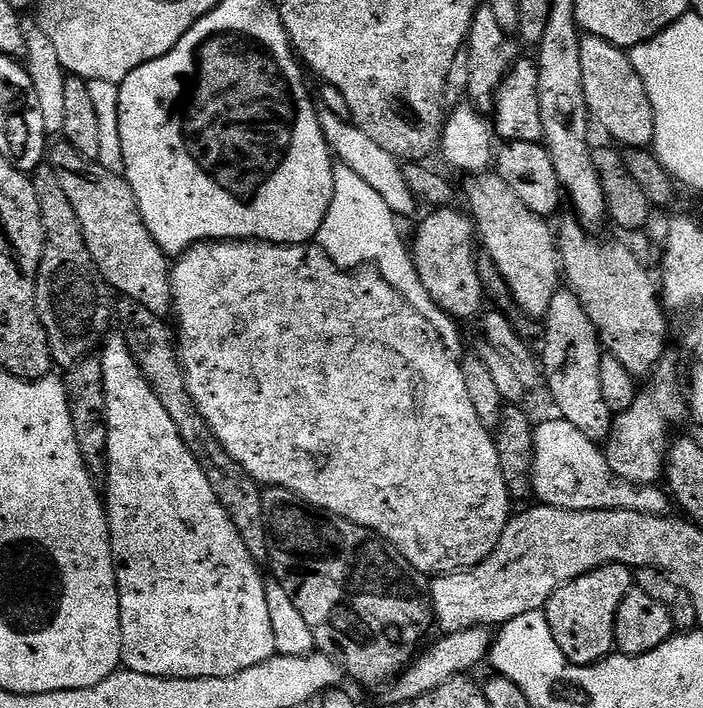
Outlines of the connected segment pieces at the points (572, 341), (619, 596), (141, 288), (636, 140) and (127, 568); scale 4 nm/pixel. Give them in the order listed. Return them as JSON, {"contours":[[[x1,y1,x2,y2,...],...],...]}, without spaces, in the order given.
{"contours":[[[561,290,554,294,554,302,550,302,550,310,543,317,544,324,544,356,542,352,542,371,546,381,546,392,556,399,559,415,570,426,582,430,586,438,597,442,607,441,612,435,614,413,606,406,606,398,602,398,602,385,598,383,598,370,602,345,594,330,594,322,590,322,590,314,578,302,571,290]],[[607,564,554,590,542,611,548,619,550,634,554,634,554,642,558,642,558,650,566,654,570,663,585,668,587,664,599,664,613,655,618,606,622,606,622,600,633,587,633,569,627,568,625,564]],[[67,142,59,143,51,145,46,160,54,174,58,174,58,183,62,185,66,198,70,198,74,214,78,214,78,226,82,230,86,250,90,250,90,258,94,258,94,266,98,266,113,293,138,302,138,306,146,306,150,314,171,317,174,301,170,260,158,242,154,242,150,230,146,230,146,222,127,179,121,173,106,170,99,160,78,154,78,150]],[[581,35,582,46,582,86,586,90,588,115,596,120,617,140,617,145,625,144,628,150,644,150,654,138,654,110,646,94,638,70,634,70,632,57,623,48,615,48,597,36]],[[123,334,109,335,107,339,103,341,102,353,103,352,104,356,101,355,99,361,102,366,102,378,104,379,104,389,106,390,106,418,108,419,108,471,106,473,108,492,106,488,106,511,108,514,108,533,112,535,112,560,116,563,116,585,120,591,120,659,123,667,130,672,150,674,151,676,166,678,167,680,226,678,227,676,238,674,242,670,250,670,250,666,258,666,262,662,269,660,270,657,277,655,277,650,274,646,274,626,270,626,270,606,266,606,266,580,265,577,260,577,261,565,253,559,250,550,246,550,246,542,242,542,242,534,238,534,234,522,230,522,230,514,226,514,222,502,218,502,218,498,214,494,214,490,210,486,210,482,206,478,202,466,196,461,194,454,186,446,186,442,180,436,178,426,174,426,174,418,170,418,170,414,166,414,166,406,162,406,162,402,158,402,158,394,154,394,150,382,146,382,146,378,142,374,142,370,138,366,138,362,134,358,134,354,130,350,130,346,126,342,126,338]]]}

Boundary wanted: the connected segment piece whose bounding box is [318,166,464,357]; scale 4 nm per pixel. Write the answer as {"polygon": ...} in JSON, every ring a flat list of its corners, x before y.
{"polygon":[[343,166,334,167,334,194,330,210,326,210,326,218,320,227,318,246,339,268,356,270,364,265,379,272,386,282,390,282,390,286,394,286,394,290,398,290,398,294,402,294,402,298,406,298,406,302,410,302,410,306,414,306,414,310,418,310,418,314,422,314,422,318,426,318,426,322,430,322,430,326,434,326,448,353,459,357,464,348,460,341,461,325,446,315,434,298,430,298,426,286,422,286,409,245,406,240,404,244,396,224,399,224,398,218,390,206,382,202,381,196,359,174]]}

